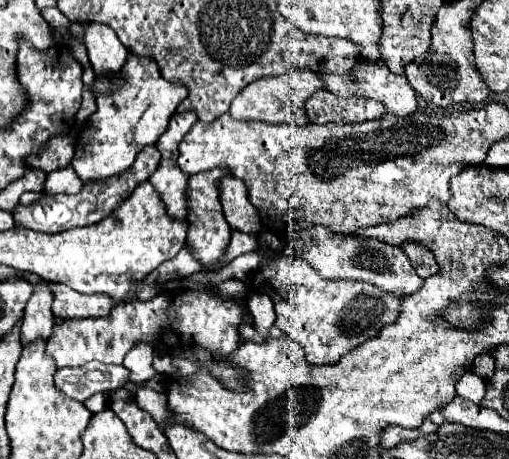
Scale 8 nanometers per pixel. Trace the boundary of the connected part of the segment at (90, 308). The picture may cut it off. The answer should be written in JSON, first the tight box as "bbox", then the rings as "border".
{"bbox":[50,284,114,318],"border":[[[50,284],[54,290],[54,306],[52,312],[60,314],[60,318],[84,318],[84,316],[106,316],[114,306],[112,298],[106,294],[94,294],[94,296],[82,296],[74,290]]]}

